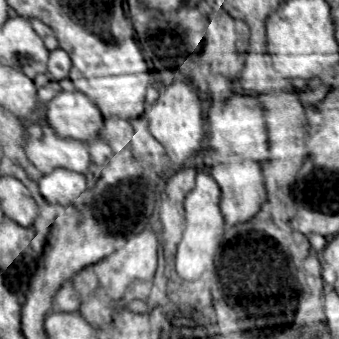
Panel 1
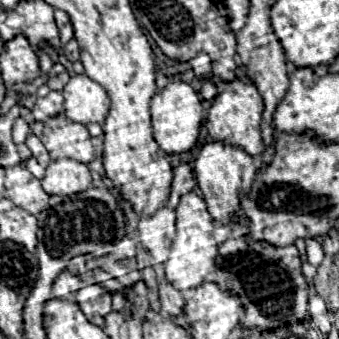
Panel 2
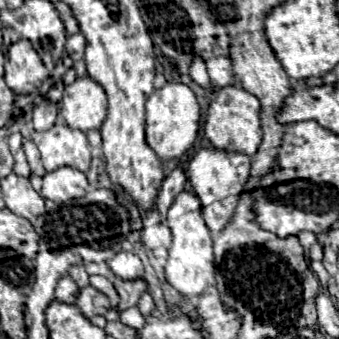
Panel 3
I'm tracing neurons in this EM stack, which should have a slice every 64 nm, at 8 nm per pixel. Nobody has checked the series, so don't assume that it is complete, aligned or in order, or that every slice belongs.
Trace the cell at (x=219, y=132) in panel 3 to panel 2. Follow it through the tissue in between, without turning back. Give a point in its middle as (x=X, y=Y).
(x=234, y=120)

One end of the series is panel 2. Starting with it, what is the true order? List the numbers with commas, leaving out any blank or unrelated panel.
2, 3, 1

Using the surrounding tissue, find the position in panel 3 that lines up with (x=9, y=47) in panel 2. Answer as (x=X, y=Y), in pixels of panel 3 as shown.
(x=13, y=46)

